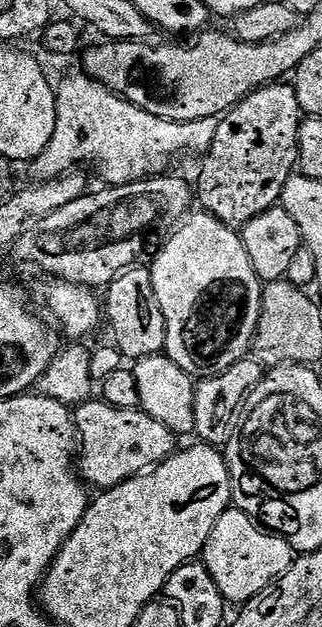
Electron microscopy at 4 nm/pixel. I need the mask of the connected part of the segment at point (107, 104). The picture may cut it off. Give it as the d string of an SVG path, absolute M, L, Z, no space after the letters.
M85 73L74 75L62 84L57 84L56 94L56 133L52 141L48 141L48 149L40 153L40 157L29 164L28 171L39 183L48 183L58 179L69 171L81 168L81 163L102 163L98 167L98 175L103 184L119 187L125 183L139 183L142 179L161 176L169 172L170 162L185 151L204 153L212 145L216 137L219 120L217 118L196 120L192 123L174 123L164 120L152 113L142 111L126 99L121 99L115 91L109 91L102 83L97 83Z

